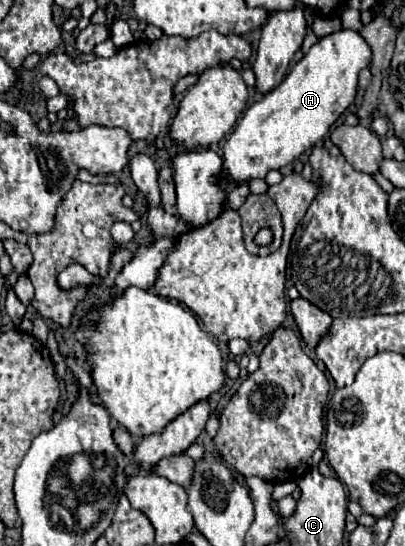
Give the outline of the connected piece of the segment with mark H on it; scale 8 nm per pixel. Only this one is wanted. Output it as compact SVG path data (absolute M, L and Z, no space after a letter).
M342 29L320 37L292 67L284 81L242 115L224 145L224 179L250 183L254 177L266 177L270 169L280 169L292 163L316 145L354 101L358 73L370 65L370 59L372 49L360 31Z

